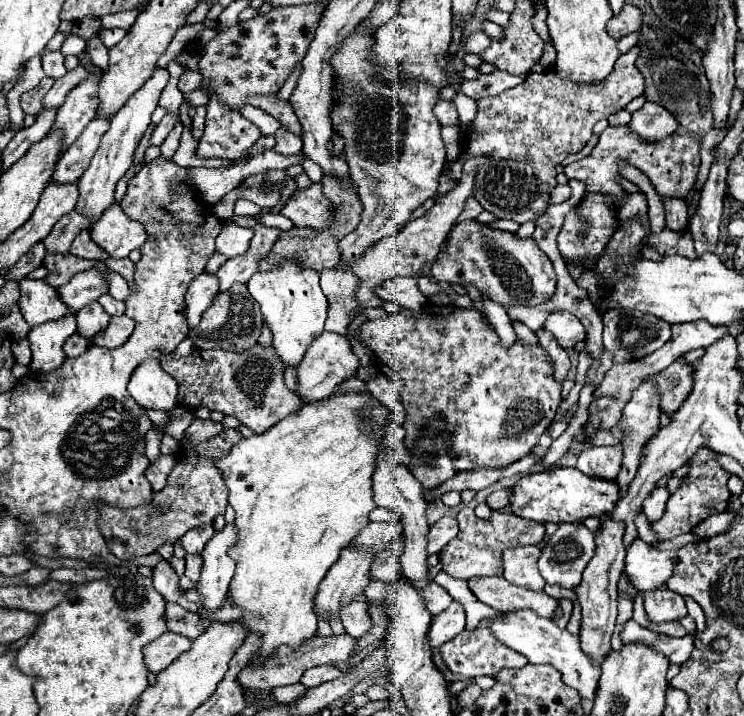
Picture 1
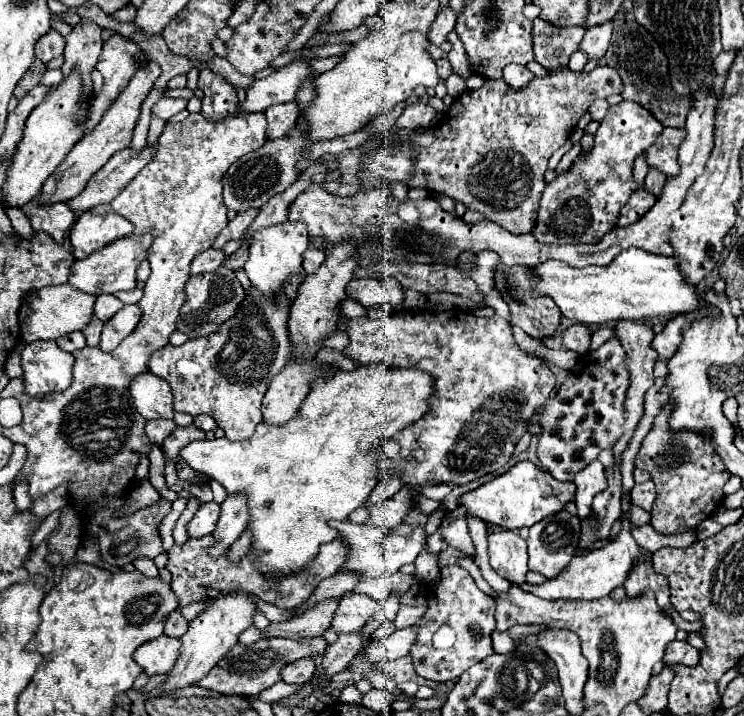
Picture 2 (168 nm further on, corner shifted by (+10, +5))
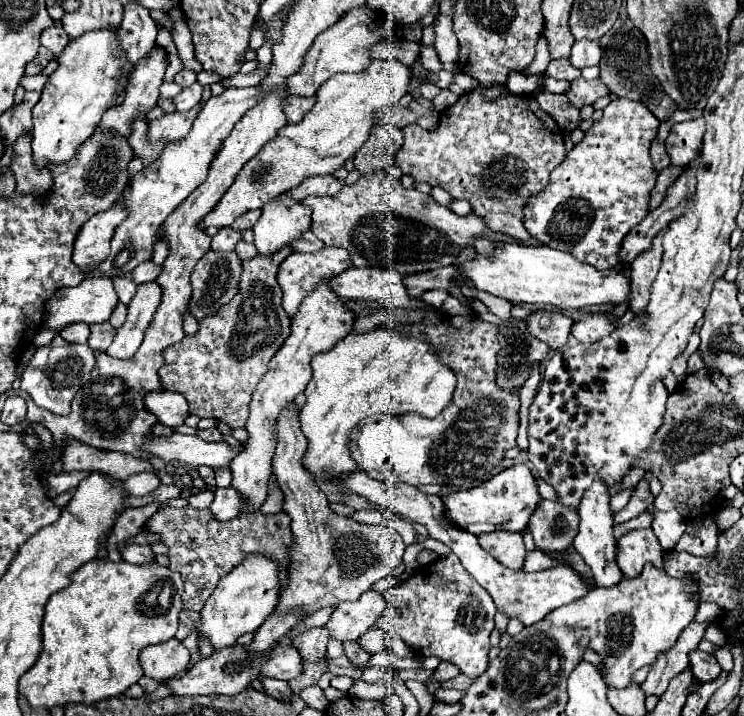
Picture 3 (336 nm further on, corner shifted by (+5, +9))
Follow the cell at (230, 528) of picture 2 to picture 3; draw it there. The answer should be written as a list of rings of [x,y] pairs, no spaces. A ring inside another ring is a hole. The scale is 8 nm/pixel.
[[[331,278],[321,280],[321,284],[313,292],[309,292],[309,296],[299,304],[297,314],[291,318],[289,338],[285,340],[281,350],[273,356],[273,360],[269,362],[269,372],[263,376],[263,380],[257,384],[257,388],[253,392],[251,416],[245,426],[249,432],[249,440],[245,442],[245,450],[229,466],[229,470],[233,474],[231,486],[241,494],[241,498],[245,502],[241,514],[259,510],[267,498],[267,486],[269,486],[267,482],[271,478],[271,458],[273,458],[275,444],[277,444],[275,442],[275,428],[273,428],[277,414],[285,408],[285,404],[295,400],[295,396],[299,392],[305,390],[307,382],[311,380],[313,356],[327,352],[329,348],[333,348],[341,338],[345,338],[353,330],[355,314],[347,306],[347,302],[341,300],[329,288],[329,280]]]

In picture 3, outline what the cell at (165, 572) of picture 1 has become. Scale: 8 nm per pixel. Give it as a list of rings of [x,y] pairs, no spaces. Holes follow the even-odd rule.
[[[125,546],[121,556],[131,564],[155,564],[155,554],[149,546]]]

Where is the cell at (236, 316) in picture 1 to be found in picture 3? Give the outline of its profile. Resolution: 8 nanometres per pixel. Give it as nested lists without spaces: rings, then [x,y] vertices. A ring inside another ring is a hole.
[[[207,252],[191,274],[193,296],[189,300],[189,312],[201,320],[229,304],[237,294],[241,272],[243,268],[235,252]]]

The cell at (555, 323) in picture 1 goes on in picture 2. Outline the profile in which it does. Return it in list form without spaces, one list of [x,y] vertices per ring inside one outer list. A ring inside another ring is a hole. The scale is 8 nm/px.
[[[574,324],[564,332],[564,346],[578,354],[586,354],[590,350],[590,338],[592,338],[592,330],[588,326]]]

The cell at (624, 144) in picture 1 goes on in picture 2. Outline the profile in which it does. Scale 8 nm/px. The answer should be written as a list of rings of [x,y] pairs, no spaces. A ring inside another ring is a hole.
[[[664,128],[660,138],[646,150],[646,160],[652,168],[662,170],[666,176],[676,176],[678,166],[678,146],[684,140],[684,130]]]

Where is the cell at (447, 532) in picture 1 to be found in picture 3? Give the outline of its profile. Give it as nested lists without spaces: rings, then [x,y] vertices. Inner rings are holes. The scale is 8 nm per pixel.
[[[287,404],[277,416],[277,450],[273,456],[273,472],[277,484],[285,494],[283,512],[291,516],[293,530],[293,568],[289,584],[279,596],[277,610],[285,612],[291,608],[303,608],[315,612],[325,606],[337,606],[345,600],[357,600],[375,582],[395,572],[403,562],[405,542],[399,532],[387,526],[369,526],[335,514],[329,508],[329,500],[321,488],[311,480],[309,472],[301,466],[301,458],[307,448],[307,440],[299,430],[297,404]]]

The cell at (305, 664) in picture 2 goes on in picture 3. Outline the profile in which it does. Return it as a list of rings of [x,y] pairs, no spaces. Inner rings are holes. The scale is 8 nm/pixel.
[[[277,646],[273,656],[263,664],[261,674],[269,676],[269,678],[279,678],[279,680],[295,680],[303,674],[305,666],[301,660],[301,654],[295,648],[283,648]]]

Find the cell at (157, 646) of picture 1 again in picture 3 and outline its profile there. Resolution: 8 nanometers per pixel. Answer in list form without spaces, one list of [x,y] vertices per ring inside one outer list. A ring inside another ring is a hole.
[[[171,638],[155,646],[147,646],[139,654],[139,662],[145,670],[145,676],[161,682],[185,670],[189,664],[189,658],[191,658],[189,650],[177,638]]]

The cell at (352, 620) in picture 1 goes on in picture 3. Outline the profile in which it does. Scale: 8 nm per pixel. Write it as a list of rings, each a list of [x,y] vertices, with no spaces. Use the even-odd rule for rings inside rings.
[[[365,592],[355,602],[345,602],[335,608],[331,620],[325,624],[331,632],[331,638],[337,640],[357,640],[363,636],[383,614],[385,598],[379,592]]]

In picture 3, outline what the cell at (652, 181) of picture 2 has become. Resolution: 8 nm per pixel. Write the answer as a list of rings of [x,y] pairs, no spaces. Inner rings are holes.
[[[653,140],[651,144],[651,160],[653,160],[653,166],[657,172],[661,172],[663,168],[669,166],[669,156],[665,152],[665,144],[659,142],[659,140]]]

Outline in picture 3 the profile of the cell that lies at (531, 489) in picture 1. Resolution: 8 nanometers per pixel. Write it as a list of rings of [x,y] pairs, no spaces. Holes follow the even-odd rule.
[[[513,464],[511,468],[495,474],[491,480],[471,490],[445,494],[443,502],[447,516],[451,518],[453,524],[479,536],[495,530],[509,530],[509,532],[525,530],[529,524],[529,516],[533,514],[533,508],[537,508],[537,504],[541,502],[541,496],[533,472],[525,464]]]

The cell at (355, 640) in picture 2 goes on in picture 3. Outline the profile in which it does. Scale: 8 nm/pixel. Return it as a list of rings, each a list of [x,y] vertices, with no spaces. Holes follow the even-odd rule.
[[[349,640],[349,642],[343,642],[343,650],[345,650],[345,656],[353,662],[353,664],[367,664],[367,660],[371,658],[355,640]]]

